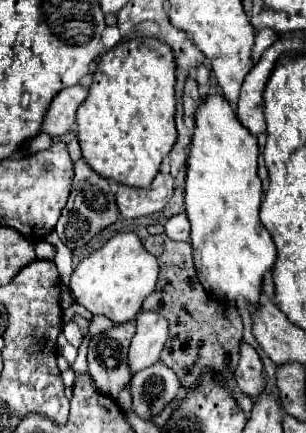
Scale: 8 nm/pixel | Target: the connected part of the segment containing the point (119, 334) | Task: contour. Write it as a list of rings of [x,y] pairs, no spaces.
[[[126,322],[90,338],[88,372],[98,390],[114,400],[118,398],[118,392],[124,390],[132,380],[128,348],[134,332],[136,322]]]

